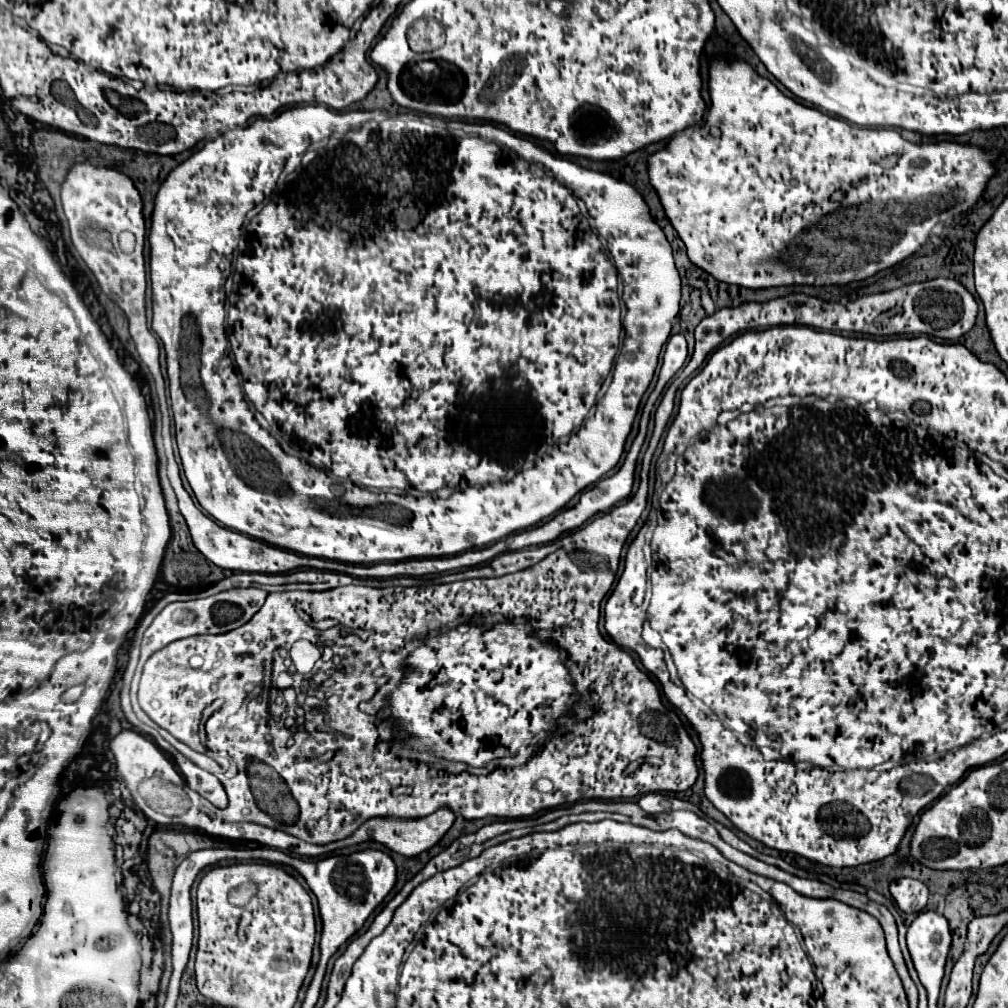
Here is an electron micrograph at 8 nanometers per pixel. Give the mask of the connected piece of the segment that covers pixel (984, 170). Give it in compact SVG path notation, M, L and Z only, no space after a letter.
M725 53L717 55L709 63L709 99L707 119L693 125L681 133L675 133L669 143L653 153L647 161L649 183L659 195L665 209L665 217L671 221L673 229L687 247L689 261L715 277L721 283L737 285L745 289L769 289L769 287L789 287L789 285L809 285L809 287L829 287L847 285L853 281L865 281L879 271L895 267L897 263L911 257L929 237L931 229L939 223L947 223L953 217L969 211L985 193L989 179L997 175L997 163L1003 157L1001 149L981 149L979 145L961 145L955 141L937 141L915 145L905 141L893 129L861 129L849 125L837 117L825 115L813 107L805 107L795 99L785 97L769 79L757 75L745 61Z

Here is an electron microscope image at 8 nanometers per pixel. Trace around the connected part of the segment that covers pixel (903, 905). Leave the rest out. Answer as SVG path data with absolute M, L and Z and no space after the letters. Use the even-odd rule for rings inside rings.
M897 879L889 885L889 891L903 913L923 911L929 899L929 889L917 879Z

